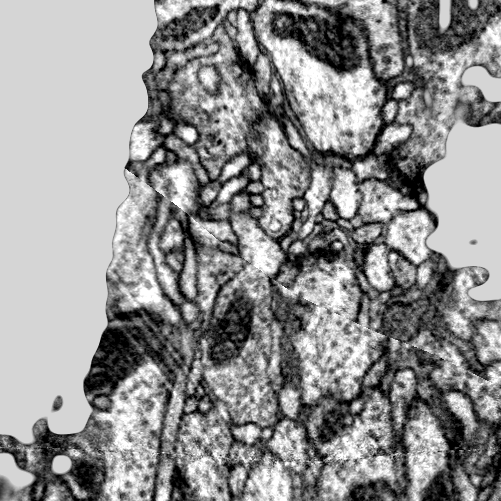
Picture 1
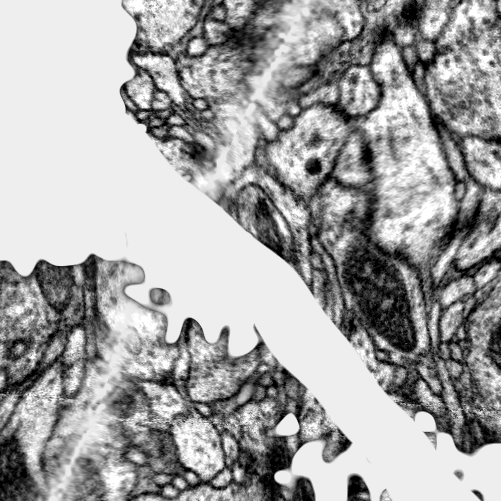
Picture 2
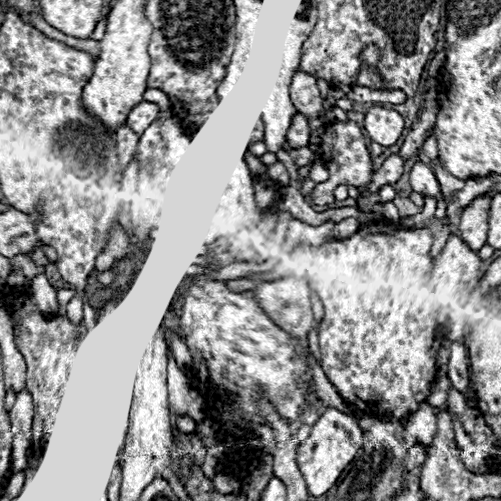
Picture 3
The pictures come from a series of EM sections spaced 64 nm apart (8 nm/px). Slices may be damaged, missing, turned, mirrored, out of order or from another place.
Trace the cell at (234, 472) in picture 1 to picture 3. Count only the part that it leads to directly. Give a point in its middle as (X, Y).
(275, 497)

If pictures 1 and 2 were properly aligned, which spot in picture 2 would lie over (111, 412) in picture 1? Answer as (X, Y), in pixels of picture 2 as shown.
(381, 364)

